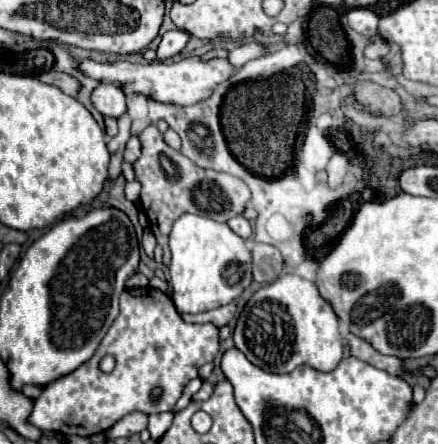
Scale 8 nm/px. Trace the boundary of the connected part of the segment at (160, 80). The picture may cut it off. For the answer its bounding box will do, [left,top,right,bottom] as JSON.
[79,57,235,105]

